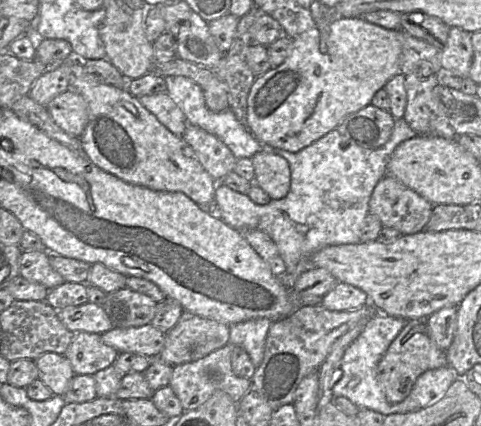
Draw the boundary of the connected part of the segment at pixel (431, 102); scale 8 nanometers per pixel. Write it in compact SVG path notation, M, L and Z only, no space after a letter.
M414 74L405 75L405 89L407 104L403 119L417 133L418 136L438 136L447 140L456 138L443 107L434 95L434 88L440 84L440 75L433 74L427 77Z

